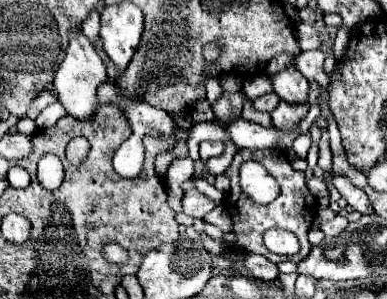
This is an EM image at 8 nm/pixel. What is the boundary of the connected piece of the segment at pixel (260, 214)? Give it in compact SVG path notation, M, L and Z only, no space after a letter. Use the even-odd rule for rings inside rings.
M238 149L238 153L234 155L234 159L232 159L232 165L228 167L228 171L226 171L226 177L232 181L232 187L230 187L230 191L240 191L240 185L238 185L238 169L240 169L240 165L244 163L244 161L258 161L258 163L262 163L266 169L268 169L268 173L278 181L278 185L280 185L280 195L272 201L272 203L268 203L268 205L258 205L258 203L254 203L252 199L248 199L246 197L246 208L236 208L236 210L240 213L240 219L234 219L234 229L232 229L232 233L234 233L234 249L238 249L238 251L246 251L246 253L258 253L258 255L264 255L268 261L272 261L272 263L282 263L282 261L292 261L292 263L300 263L308 253L310 253L310 249L312 249L312 245L310 245L310 241L308 241L308 231L310 231L310 221L312 221L312 217L314 217L314 213L312 213L312 201L310 201L310 191L308 191L308 187L306 187L306 175L304 175L304 171L296 171L288 161L286 161L286 157L284 155L280 155L280 151L276 151L276 149ZM270 227L280 227L280 229L286 229L286 231L292 231L296 237L298 237L298 241L300 241L300 251L296 253L296 255L292 255L292 257L282 257L282 255L274 255L274 253L270 253L266 247L264 247L264 243L262 243L262 233L266 231L266 229L270 229Z

